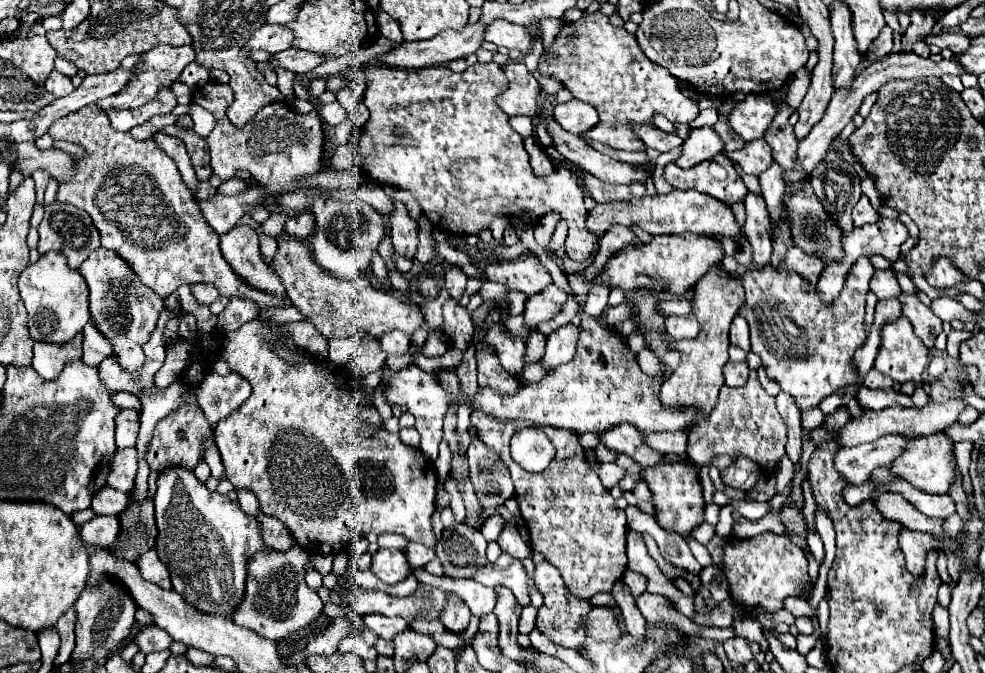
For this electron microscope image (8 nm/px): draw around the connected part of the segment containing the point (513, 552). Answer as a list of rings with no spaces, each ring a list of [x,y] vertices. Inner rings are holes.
[[[506,524],[496,542],[500,544],[502,552],[508,552],[510,556],[514,556],[518,560],[524,560],[526,556],[532,554],[530,546],[522,540],[522,536],[520,536],[520,532],[518,532],[518,528],[514,524]]]

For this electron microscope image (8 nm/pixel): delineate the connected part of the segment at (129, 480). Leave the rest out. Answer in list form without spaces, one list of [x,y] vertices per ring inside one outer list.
[[[136,448],[116,450],[106,486],[122,490],[122,492],[130,492],[134,488],[136,470],[138,470],[138,452],[136,452]]]

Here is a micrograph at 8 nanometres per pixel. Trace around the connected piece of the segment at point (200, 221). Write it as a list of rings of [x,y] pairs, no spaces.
[[[94,104],[56,120],[48,134],[54,140],[76,142],[86,150],[86,158],[78,162],[78,174],[70,182],[60,182],[56,198],[86,210],[100,232],[102,246],[116,250],[128,260],[142,284],[150,286],[156,294],[170,296],[180,284],[210,282],[222,296],[244,296],[260,308],[292,306],[288,296],[258,292],[232,272],[220,252],[216,232],[204,220],[174,160],[154,140],[138,142],[130,134],[114,130],[108,116]]]

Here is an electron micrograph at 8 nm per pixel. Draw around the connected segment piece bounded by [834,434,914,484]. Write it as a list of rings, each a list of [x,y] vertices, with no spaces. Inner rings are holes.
[[[888,434],[880,440],[854,446],[854,448],[840,448],[834,464],[836,470],[850,482],[850,484],[864,484],[870,476],[870,472],[878,466],[888,466],[896,456],[900,456],[900,450],[908,440],[914,436],[900,436],[900,434]]]

